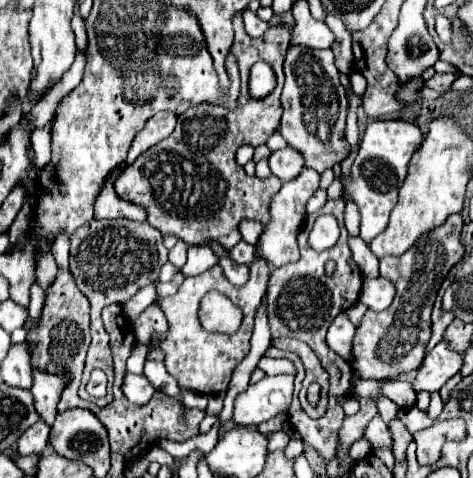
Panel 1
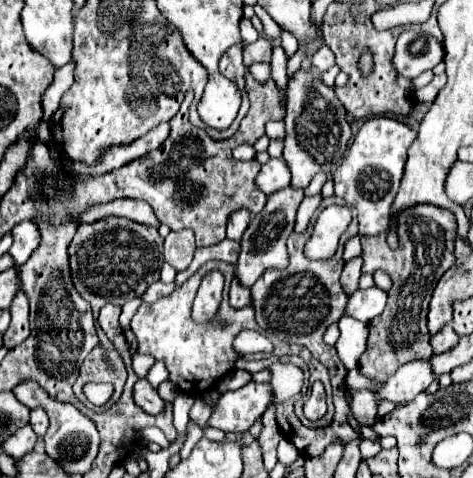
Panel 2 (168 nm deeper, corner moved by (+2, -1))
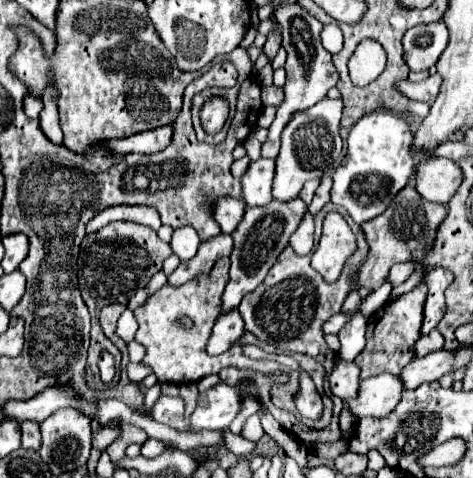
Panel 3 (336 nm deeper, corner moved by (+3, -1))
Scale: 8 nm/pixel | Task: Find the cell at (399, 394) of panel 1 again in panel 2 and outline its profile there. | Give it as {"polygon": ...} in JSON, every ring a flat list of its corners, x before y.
{"polygon":[[350,370,348,376,346,376,346,384,350,388,370,388,374,392,374,388,378,388,380,382,374,382,374,380,366,380,358,370]]}

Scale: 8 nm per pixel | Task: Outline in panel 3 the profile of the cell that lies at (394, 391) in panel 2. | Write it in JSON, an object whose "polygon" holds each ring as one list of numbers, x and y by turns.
{"polygon":[[381,374,367,380,361,380,359,396,355,400,347,400,353,414,363,416,387,416,401,400,401,380,393,374]]}

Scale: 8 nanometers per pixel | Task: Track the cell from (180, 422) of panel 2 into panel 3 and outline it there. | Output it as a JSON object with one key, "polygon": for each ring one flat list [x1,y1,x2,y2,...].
{"polygon":[[149,438,149,440,147,440,147,446,141,446,141,456,145,456,145,458,155,458,155,456,163,454,165,450,167,450,165,442,155,440,155,438]]}

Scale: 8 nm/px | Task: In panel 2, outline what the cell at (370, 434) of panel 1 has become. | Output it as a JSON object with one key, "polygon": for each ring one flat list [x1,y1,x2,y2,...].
{"polygon":[[348,390,348,404,350,404,352,416,358,422,362,422,364,426,374,424,376,406,378,406,374,392,370,392,370,390]]}

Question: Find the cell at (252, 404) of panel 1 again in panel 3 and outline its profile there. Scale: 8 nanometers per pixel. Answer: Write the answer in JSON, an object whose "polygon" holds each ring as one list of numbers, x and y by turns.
{"polygon":[[217,384,199,396,197,408,191,416,195,430,225,430,243,408,245,394,239,386]]}

